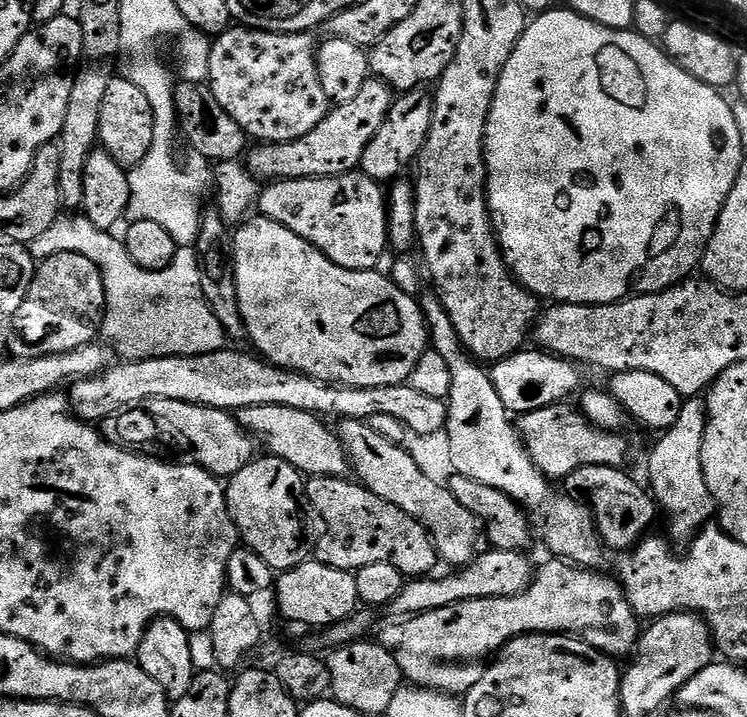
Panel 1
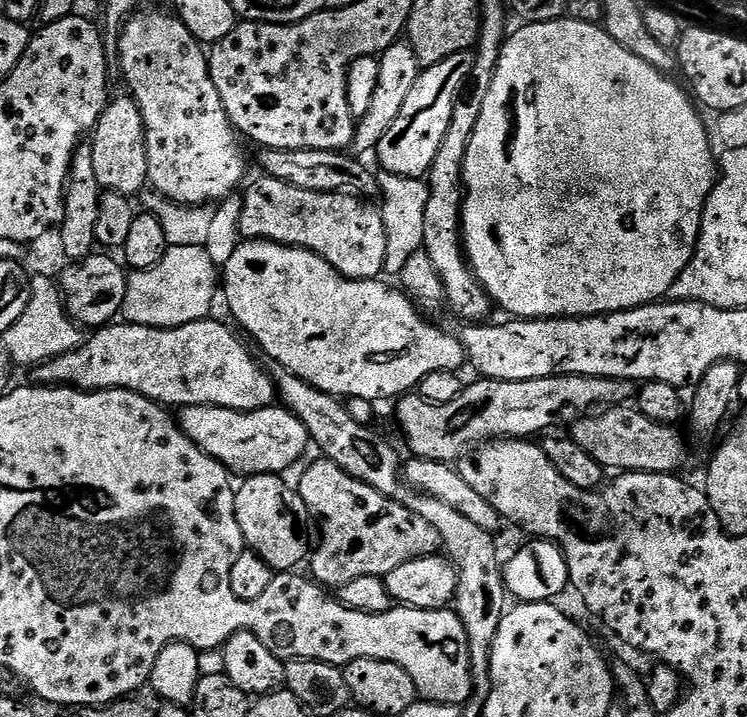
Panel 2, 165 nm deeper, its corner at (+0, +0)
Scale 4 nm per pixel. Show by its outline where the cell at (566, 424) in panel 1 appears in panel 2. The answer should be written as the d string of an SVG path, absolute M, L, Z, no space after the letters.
M608 406L595 414L580 417L571 425L570 435L590 458L597 460L606 470L616 468L621 472L666 472L679 473L688 448L680 437L679 427L659 424L644 415L636 406Z

